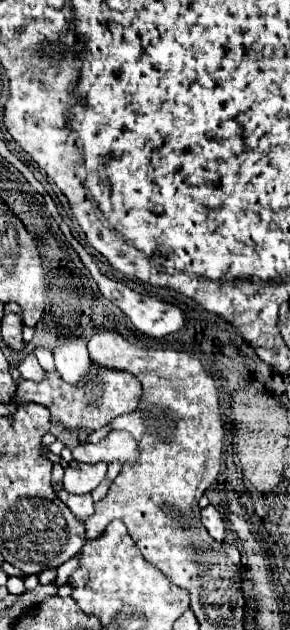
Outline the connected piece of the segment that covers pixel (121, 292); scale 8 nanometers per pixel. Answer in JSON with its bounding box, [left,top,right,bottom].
[93,272,187,336]

